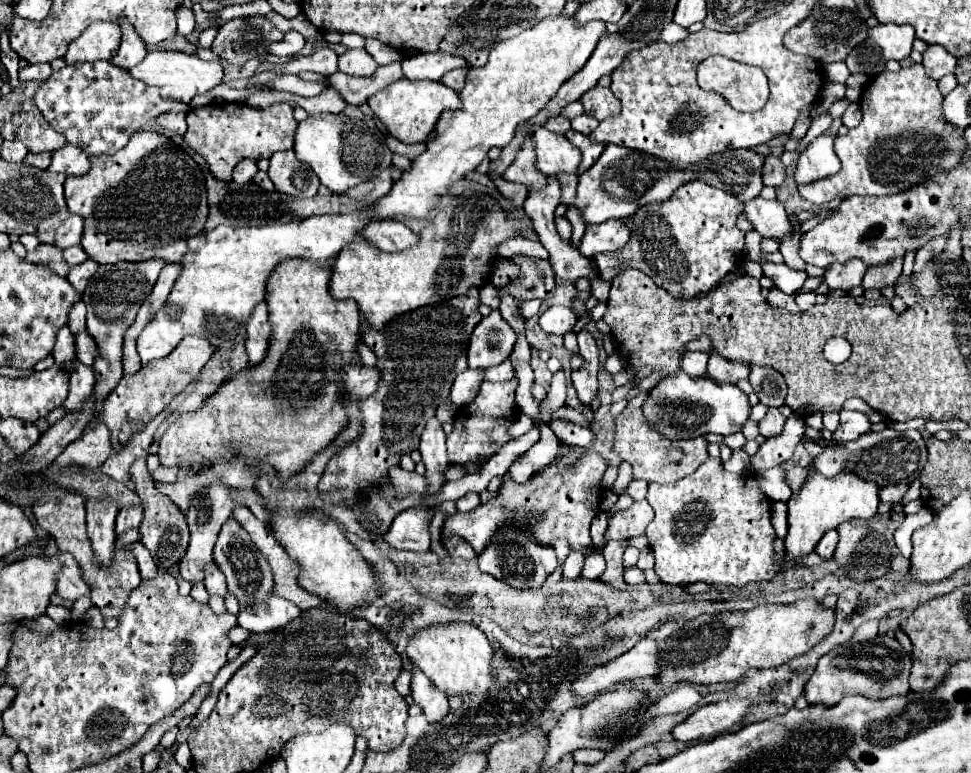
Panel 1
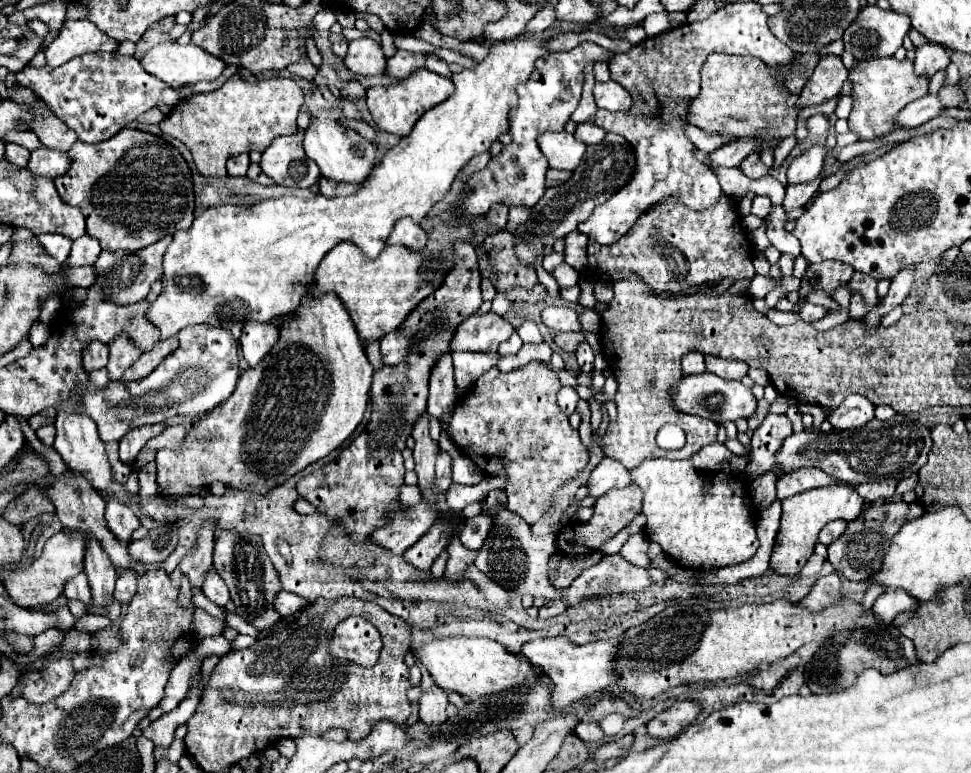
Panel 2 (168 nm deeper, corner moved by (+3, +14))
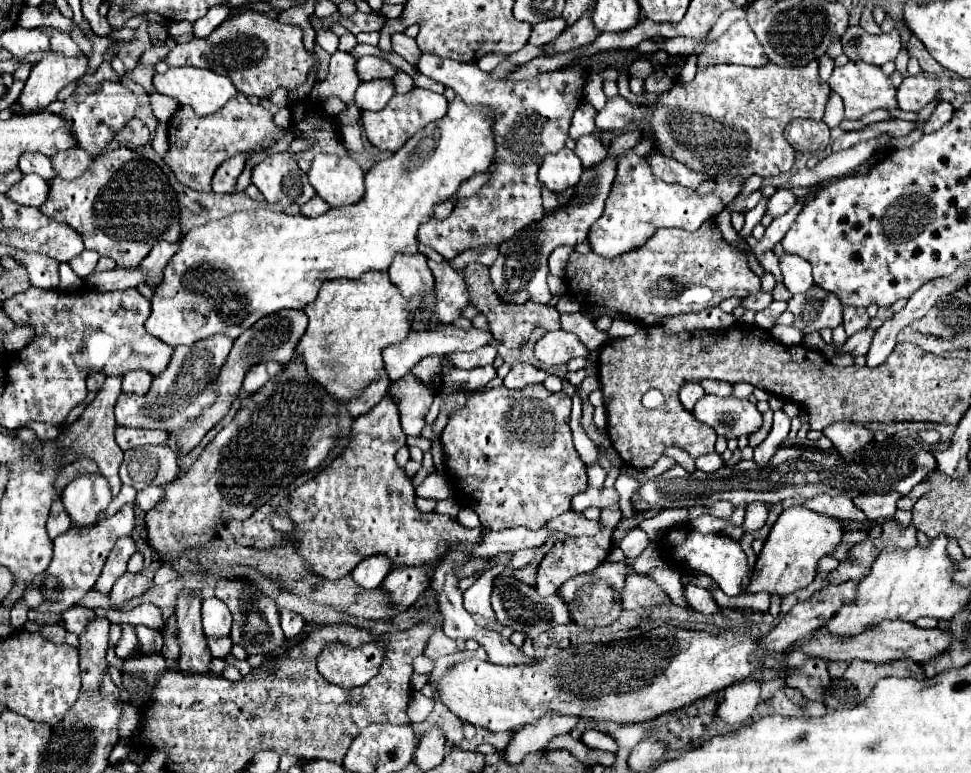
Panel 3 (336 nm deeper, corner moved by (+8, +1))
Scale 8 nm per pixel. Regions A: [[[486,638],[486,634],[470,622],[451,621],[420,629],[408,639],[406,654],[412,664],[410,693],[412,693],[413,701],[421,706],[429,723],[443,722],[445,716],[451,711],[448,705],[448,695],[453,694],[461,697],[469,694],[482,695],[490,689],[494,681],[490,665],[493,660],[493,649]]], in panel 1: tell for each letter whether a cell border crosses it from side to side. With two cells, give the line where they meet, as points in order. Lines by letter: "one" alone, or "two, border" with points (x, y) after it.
A: two, border (412, 664), (430, 680), (447, 695)

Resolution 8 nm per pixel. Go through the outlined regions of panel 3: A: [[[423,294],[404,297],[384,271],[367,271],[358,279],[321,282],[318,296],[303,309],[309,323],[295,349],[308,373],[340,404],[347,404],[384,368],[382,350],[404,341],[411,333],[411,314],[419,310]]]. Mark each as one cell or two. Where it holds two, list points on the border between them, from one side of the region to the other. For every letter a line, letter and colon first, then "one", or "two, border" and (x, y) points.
A: one

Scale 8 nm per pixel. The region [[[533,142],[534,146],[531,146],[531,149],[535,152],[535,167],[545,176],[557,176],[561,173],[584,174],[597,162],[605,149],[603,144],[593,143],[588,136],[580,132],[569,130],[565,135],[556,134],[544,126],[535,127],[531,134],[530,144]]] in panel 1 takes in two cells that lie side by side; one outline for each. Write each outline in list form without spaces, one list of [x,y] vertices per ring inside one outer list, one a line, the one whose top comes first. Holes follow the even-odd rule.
[[[544,126],[535,127],[530,144],[535,152],[535,167],[545,176],[561,173],[577,173],[581,162],[580,149],[572,145],[566,135],[556,134]]]
[[[569,130],[565,135],[572,142],[572,145],[576,146],[576,149],[580,149],[581,162],[577,168],[577,175],[584,174],[584,172],[587,172],[597,162],[605,147],[603,144],[593,143],[588,136],[574,130]]]

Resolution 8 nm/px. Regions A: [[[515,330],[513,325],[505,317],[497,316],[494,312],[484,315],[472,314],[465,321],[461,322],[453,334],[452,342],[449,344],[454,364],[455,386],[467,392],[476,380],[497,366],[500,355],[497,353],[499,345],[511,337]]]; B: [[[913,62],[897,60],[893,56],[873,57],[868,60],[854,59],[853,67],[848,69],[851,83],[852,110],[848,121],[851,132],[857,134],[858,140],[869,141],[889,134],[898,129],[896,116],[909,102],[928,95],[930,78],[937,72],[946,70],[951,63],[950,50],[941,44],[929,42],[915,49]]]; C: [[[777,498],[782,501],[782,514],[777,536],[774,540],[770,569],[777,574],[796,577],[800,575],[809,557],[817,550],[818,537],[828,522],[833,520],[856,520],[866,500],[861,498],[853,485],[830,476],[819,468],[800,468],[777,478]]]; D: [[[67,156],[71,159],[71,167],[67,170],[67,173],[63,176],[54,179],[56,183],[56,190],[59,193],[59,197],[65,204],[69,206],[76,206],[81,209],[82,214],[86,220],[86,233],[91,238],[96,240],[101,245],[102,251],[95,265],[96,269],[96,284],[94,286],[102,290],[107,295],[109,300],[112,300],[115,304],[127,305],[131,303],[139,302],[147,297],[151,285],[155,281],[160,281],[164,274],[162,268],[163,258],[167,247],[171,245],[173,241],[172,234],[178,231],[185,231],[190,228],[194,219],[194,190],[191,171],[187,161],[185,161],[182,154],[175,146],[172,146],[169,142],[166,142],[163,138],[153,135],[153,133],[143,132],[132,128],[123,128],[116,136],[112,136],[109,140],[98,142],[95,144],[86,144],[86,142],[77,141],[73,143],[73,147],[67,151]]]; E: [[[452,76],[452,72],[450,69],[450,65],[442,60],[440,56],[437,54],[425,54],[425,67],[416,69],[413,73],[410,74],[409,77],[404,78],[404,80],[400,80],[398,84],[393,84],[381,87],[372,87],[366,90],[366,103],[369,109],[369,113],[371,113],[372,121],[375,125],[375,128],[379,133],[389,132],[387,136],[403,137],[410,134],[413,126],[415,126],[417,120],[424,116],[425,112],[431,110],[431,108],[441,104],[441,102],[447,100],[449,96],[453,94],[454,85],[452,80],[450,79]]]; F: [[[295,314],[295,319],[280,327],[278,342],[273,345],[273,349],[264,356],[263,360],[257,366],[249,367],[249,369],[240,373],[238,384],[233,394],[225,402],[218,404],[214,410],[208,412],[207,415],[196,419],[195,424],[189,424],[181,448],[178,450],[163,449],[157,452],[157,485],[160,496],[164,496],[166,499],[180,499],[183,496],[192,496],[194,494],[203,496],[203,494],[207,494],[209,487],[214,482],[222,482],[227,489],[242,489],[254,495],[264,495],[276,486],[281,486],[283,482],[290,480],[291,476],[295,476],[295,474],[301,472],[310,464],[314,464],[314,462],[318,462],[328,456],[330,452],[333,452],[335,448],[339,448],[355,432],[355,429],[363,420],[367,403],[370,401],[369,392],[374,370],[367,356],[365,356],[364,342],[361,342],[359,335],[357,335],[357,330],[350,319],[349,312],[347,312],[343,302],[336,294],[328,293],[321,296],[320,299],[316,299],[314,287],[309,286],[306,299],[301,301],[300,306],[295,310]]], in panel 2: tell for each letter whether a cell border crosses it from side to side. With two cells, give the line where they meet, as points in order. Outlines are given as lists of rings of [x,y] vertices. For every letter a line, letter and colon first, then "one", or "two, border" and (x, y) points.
A: two, border (451, 352), (481, 351), (496, 353)
B: two, border (912, 62), (913, 70), (918, 75), (929, 79)
C: two, border (844, 483), (832, 483), (801, 491), (795, 495), (790, 495), (782, 501)
D: two, border (171, 235), (167, 234), (154, 243), (135, 251), (102, 249)
E: two, border (424, 67), (437, 74), (449, 79)
F: one

